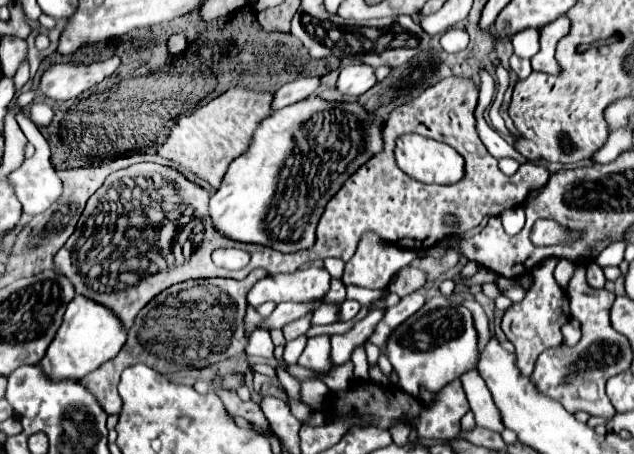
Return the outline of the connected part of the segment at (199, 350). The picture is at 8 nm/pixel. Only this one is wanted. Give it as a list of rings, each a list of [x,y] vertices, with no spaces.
[[[255,269],[243,281],[197,279],[169,287],[139,311],[133,327],[129,329],[129,337],[121,355],[109,365],[101,365],[97,371],[89,373],[83,381],[85,387],[97,397],[107,413],[119,413],[123,401],[117,395],[117,383],[121,371],[133,363],[147,363],[157,373],[165,375],[183,369],[203,369],[211,363],[241,355],[247,345],[247,335],[243,331],[247,307],[245,297],[249,289],[265,275],[265,271]]]

